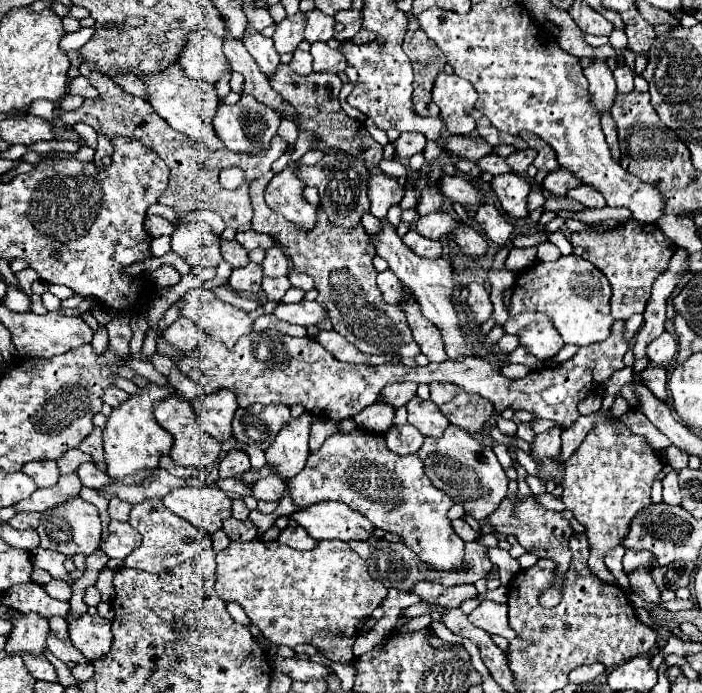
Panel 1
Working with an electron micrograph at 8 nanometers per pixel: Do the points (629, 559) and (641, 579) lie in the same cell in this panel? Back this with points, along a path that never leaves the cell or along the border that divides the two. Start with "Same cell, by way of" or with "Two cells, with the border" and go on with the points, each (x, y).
Two cells, with the border (627, 574), (630, 574), (631, 572), (633, 572), (633, 570), (636, 570), (641, 566), (649, 566), (649, 564), (653, 562), (654, 559)

